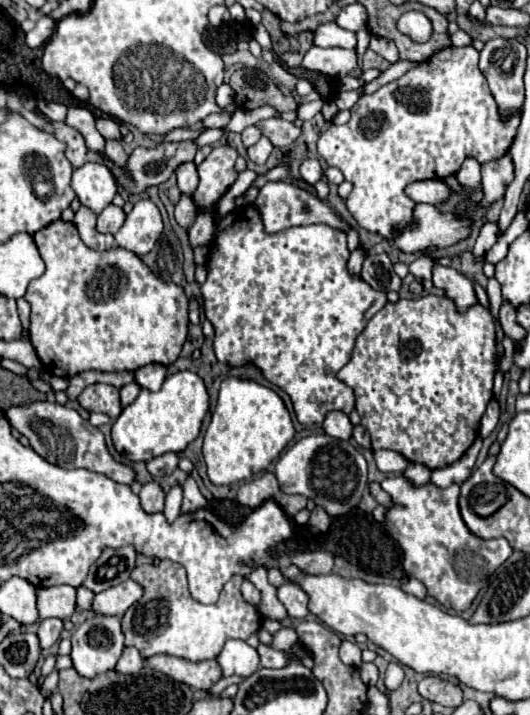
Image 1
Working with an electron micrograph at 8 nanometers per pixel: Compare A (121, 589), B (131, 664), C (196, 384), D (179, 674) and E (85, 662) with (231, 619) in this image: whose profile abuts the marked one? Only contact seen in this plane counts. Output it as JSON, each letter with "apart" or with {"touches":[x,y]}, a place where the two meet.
{"A":{"touches":[139,599]},"B":{"touches":[138,651]},"C":"apart","D":{"touches":[180,657]},"E":{"touches":[123,633]}}

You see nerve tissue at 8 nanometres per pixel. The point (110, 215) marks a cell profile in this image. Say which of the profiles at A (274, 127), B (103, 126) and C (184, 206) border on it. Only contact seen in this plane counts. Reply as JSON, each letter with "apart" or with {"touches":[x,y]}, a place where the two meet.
{"A":"apart","B":"apart","C":"apart"}

